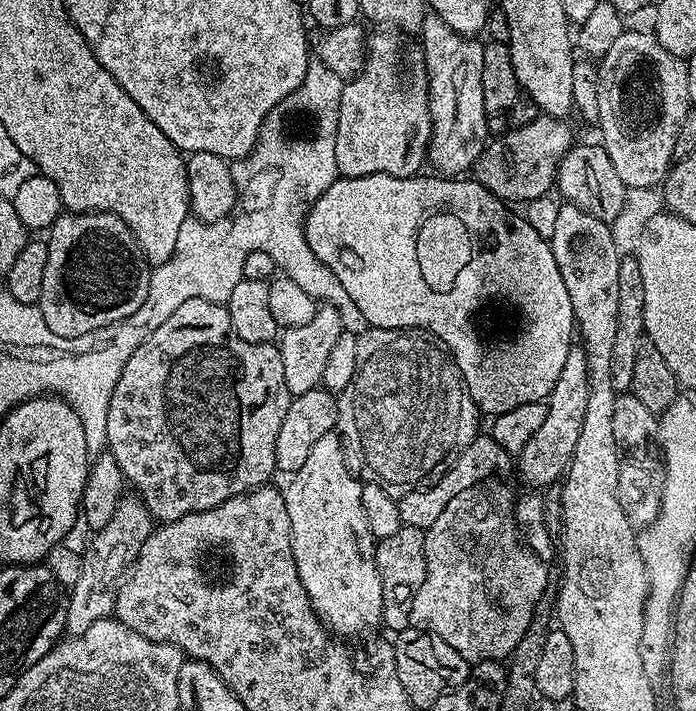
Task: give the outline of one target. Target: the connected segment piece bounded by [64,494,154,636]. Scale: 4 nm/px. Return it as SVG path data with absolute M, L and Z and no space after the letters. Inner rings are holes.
M128 494L120 501L118 510L114 510L114 518L110 518L104 528L95 529L94 535L89 539L88 549L82 553L81 560L84 561L80 564L80 573L77 574L72 588L70 584L70 591L67 593L68 609L64 631L68 636L86 634L86 630L90 630L94 622L109 619L113 615L116 607L114 589L131 569L146 538L150 538L153 527L152 516L139 496Z

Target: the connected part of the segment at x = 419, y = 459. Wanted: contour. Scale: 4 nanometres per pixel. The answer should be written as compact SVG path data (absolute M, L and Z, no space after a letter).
M369 326L366 331L358 336L358 366L354 370L354 378L350 389L352 396L352 428L360 439L360 452L364 455L364 464L373 472L375 479L389 489L415 490L417 488L429 488L446 475L452 468L452 464L462 453L476 440L481 431L480 419L482 413L477 408L474 398L470 398L470 390L464 381L464 375L460 367L452 357L452 351L432 332L426 332L422 328L374 328Z

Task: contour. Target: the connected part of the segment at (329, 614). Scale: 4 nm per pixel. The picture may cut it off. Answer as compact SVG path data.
M330 431L322 434L322 438L318 438L318 442L314 442L310 454L306 457L306 462L302 462L302 470L291 473L289 480L292 481L289 482L288 488L285 487L283 489L283 493L284 501L286 502L286 514L290 514L290 538L292 539L294 566L298 570L298 578L310 598L312 609L316 611L316 617L321 620L329 633L335 634L340 638L349 638L348 636L360 636L363 632L370 631L375 624L379 625L381 623L382 578L378 574L378 566L376 565L376 545L378 541L370 530L370 522L366 522L366 510L362 510L362 490L364 489L364 484L352 477L352 472L348 469L347 462L340 457L340 440L336 435L335 431Z

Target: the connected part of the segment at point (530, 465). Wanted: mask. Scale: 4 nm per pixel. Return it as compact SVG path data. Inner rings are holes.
M574 346L570 354L566 354L562 374L558 374L558 382L554 382L554 390L546 401L548 409L542 427L535 432L534 438L530 438L530 442L526 442L526 446L522 446L518 454L520 476L530 487L544 488L552 483L555 485L558 478L563 477L568 471L574 446L578 446L578 434L582 431L582 422L586 419L588 402L590 402L590 382L587 358L583 347Z

